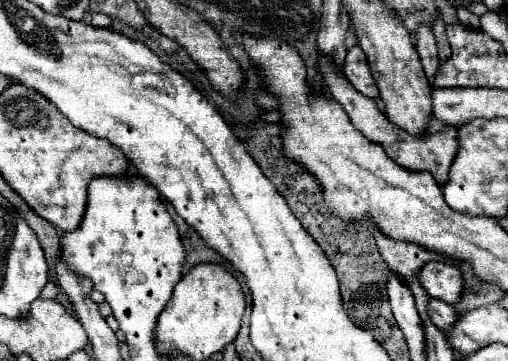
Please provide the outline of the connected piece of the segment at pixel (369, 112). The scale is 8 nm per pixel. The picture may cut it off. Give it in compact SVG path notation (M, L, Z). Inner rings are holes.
M319 52L317 56L317 70L323 76L327 90L333 94L333 98L343 106L343 110L347 112L347 116L351 118L351 124L371 142L377 142L385 148L387 156L393 158L399 166L407 168L407 170L427 170L433 174L433 178L443 186L445 184L445 176L449 172L449 164L453 162L453 156L457 152L457 128L449 126L445 132L441 134L431 134L431 136L411 136L409 132L397 128L379 108L377 102L363 96L361 92L357 92L349 80L343 76L343 72L333 64L333 60L329 60L329 56L323 56Z

